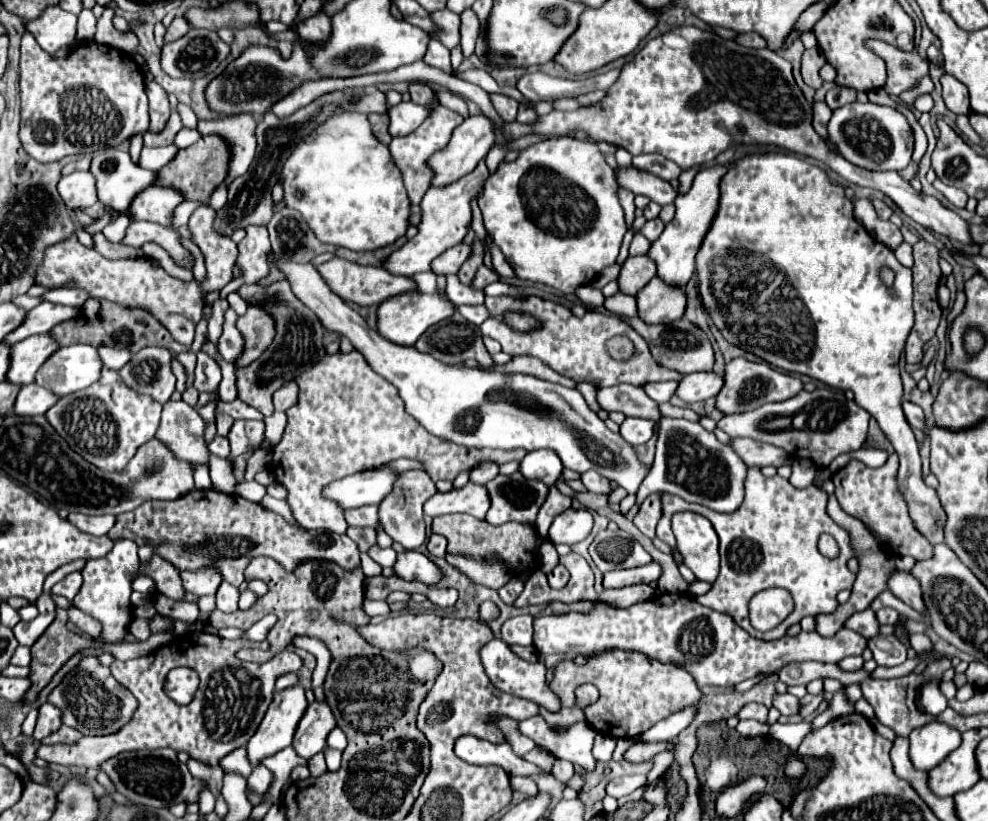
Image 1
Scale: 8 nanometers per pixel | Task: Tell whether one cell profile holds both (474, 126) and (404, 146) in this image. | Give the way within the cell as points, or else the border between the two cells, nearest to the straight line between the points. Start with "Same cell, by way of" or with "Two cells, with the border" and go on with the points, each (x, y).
Two cells, with the border (430, 188), (432, 173), (429, 167), (427, 167), (428, 158), (435, 151), (446, 147), (446, 144), (451, 140), (453, 131), (464, 119)

